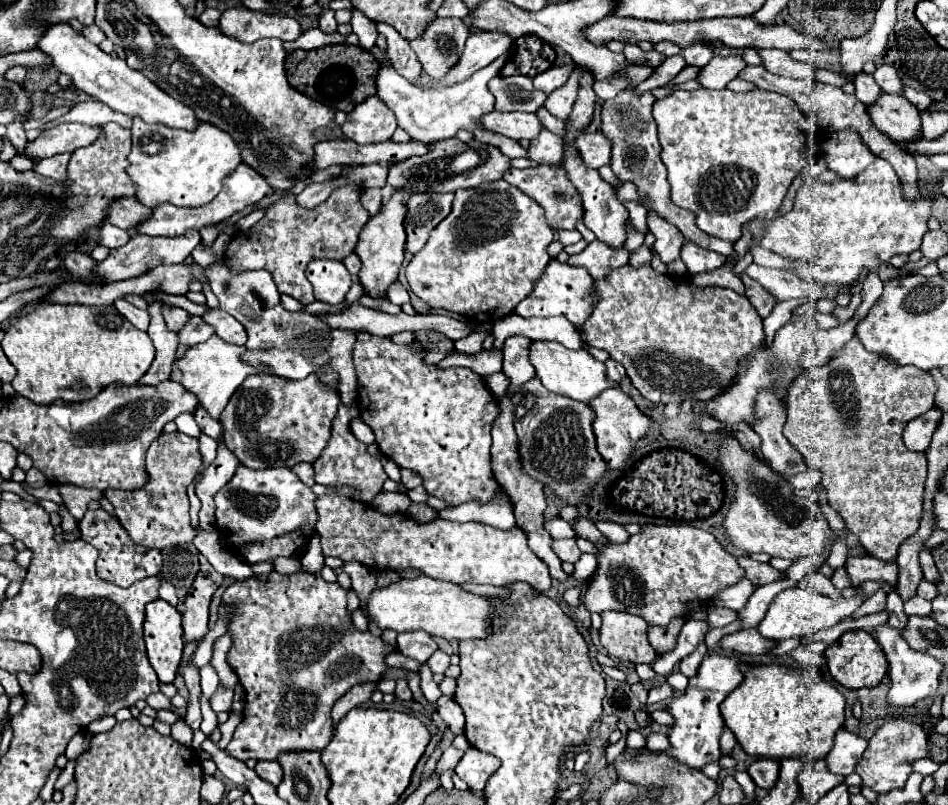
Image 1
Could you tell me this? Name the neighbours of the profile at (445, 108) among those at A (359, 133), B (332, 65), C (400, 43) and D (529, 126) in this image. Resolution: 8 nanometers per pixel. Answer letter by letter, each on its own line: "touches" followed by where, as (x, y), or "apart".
A: touches (389, 108)
B: touches (376, 80)
C: touches (402, 75)
D: touches (494, 131)

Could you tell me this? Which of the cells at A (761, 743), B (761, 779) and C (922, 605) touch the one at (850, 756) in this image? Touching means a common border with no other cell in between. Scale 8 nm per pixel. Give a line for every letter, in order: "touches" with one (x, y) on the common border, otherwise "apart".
A: touches (833, 741)
B: apart
C: apart

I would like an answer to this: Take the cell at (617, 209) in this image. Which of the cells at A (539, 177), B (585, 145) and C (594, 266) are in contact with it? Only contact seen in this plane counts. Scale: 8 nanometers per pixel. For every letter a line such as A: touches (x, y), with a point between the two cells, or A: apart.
A: touches (576, 188)
B: touches (580, 160)
C: touches (608, 245)

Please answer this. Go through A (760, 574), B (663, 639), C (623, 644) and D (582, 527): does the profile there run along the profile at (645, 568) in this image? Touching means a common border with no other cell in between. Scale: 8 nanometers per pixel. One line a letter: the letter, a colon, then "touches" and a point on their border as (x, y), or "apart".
A: touches (741, 567)
B: touches (667, 624)
C: touches (628, 613)
D: touches (601, 542)

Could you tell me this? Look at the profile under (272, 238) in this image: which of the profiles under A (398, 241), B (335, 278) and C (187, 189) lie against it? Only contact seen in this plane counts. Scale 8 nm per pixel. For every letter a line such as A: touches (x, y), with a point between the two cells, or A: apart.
A: touches (360, 233)
B: touches (308, 278)
C: apart

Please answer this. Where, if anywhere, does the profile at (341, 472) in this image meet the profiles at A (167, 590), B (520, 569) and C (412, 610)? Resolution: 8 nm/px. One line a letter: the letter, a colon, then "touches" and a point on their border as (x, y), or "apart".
A: apart
B: touches (361, 501)
C: apart

